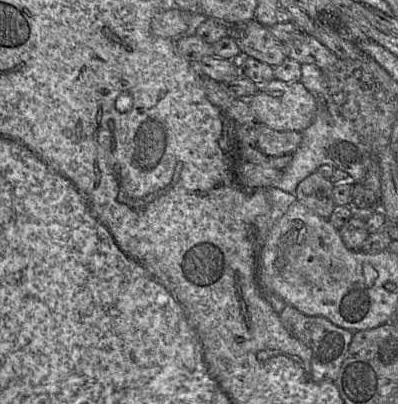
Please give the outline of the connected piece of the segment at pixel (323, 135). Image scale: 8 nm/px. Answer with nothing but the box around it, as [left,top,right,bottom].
[276,64,367,193]

